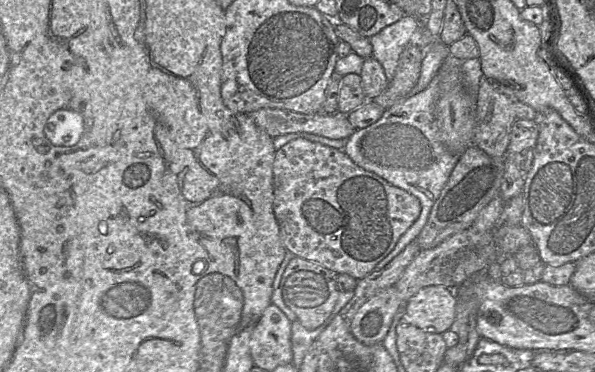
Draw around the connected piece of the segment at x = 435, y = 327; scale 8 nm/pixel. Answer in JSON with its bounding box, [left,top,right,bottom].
[403,286,456,334]

